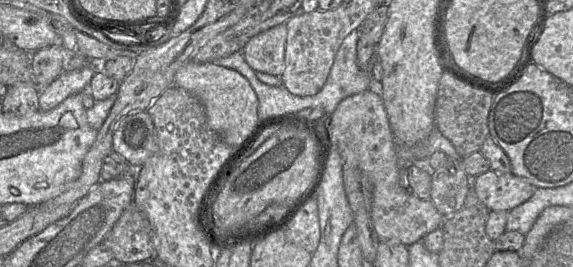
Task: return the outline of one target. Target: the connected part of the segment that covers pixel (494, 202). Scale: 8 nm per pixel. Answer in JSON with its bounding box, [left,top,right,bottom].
[471,170,536,212]

